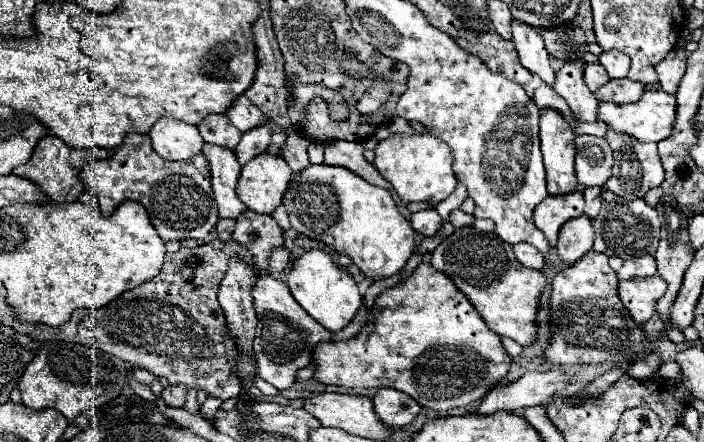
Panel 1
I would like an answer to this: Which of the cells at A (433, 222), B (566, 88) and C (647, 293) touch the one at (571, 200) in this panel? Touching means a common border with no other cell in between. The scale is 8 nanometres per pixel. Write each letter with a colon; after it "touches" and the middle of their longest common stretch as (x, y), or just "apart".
A: apart
B: apart
C: apart

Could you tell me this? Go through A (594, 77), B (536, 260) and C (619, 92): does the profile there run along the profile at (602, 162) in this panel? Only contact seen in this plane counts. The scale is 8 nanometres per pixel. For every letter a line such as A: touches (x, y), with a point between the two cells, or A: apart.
A: apart
B: apart
C: apart

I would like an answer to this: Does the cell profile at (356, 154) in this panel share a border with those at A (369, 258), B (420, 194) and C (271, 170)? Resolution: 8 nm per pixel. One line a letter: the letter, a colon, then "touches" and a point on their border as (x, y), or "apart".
A: touches (357, 174)
B: touches (383, 176)
C: apart

